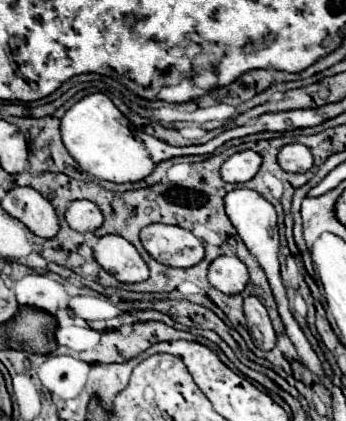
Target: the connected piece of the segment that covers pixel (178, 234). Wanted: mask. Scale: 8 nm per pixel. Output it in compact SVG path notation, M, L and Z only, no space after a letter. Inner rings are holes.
M148 224L140 230L140 242L160 264L190 268L202 262L204 244L190 230L170 224Z

